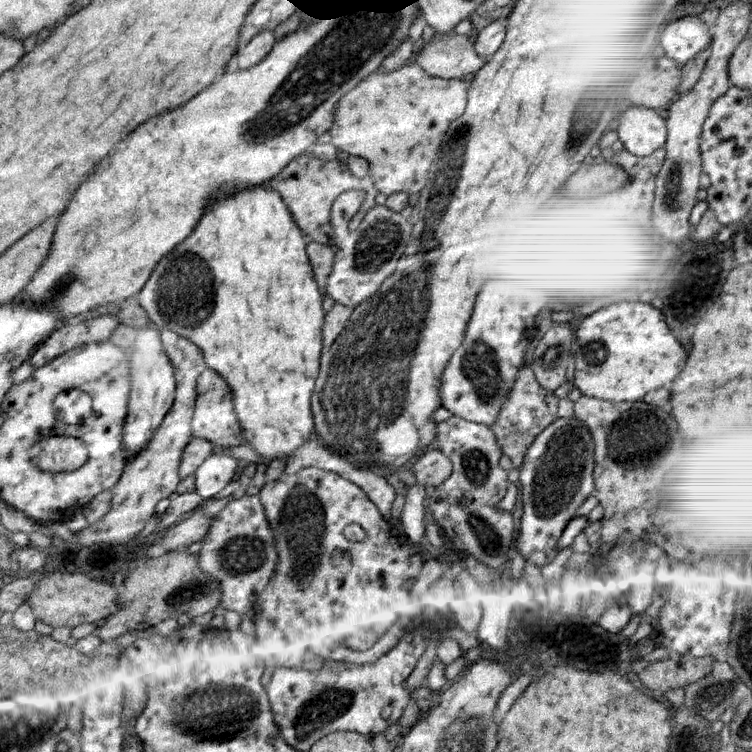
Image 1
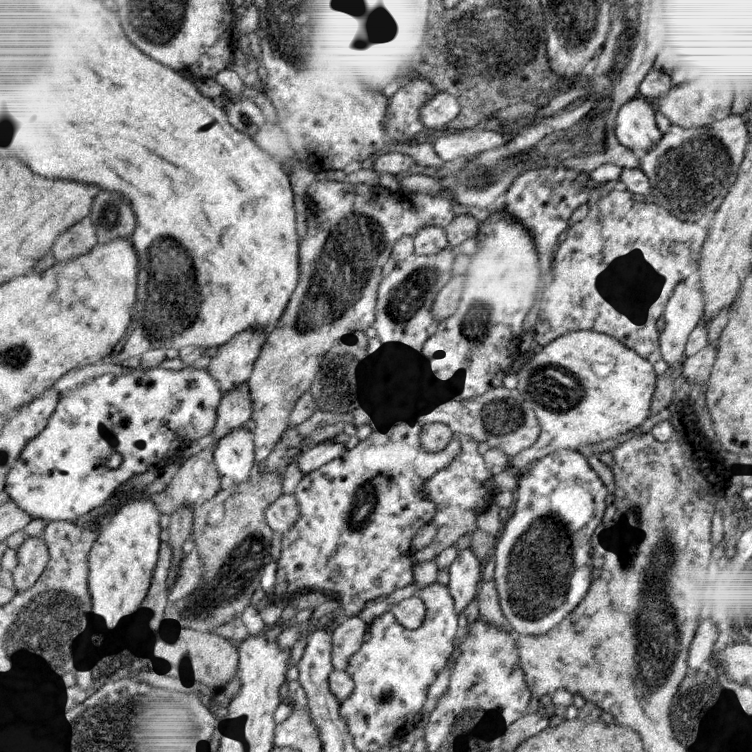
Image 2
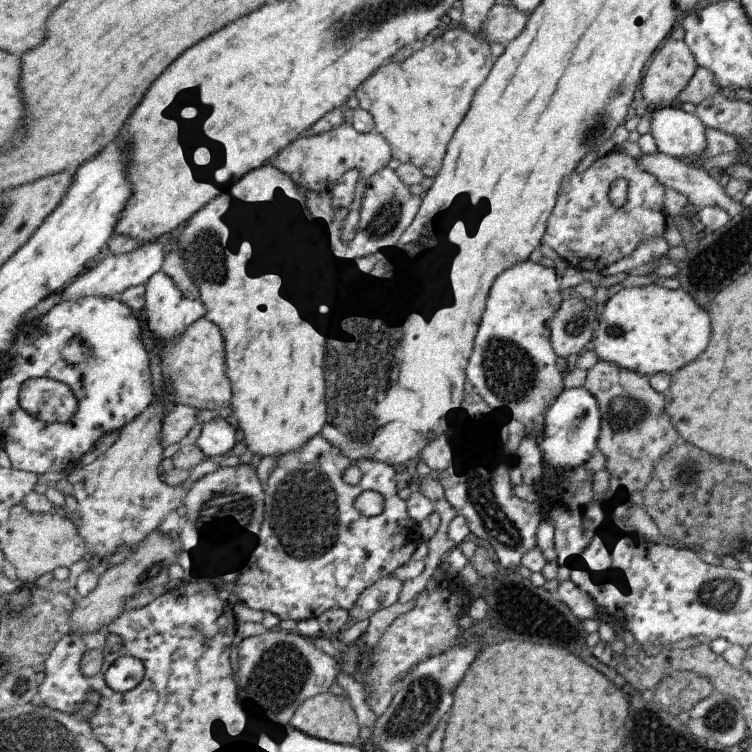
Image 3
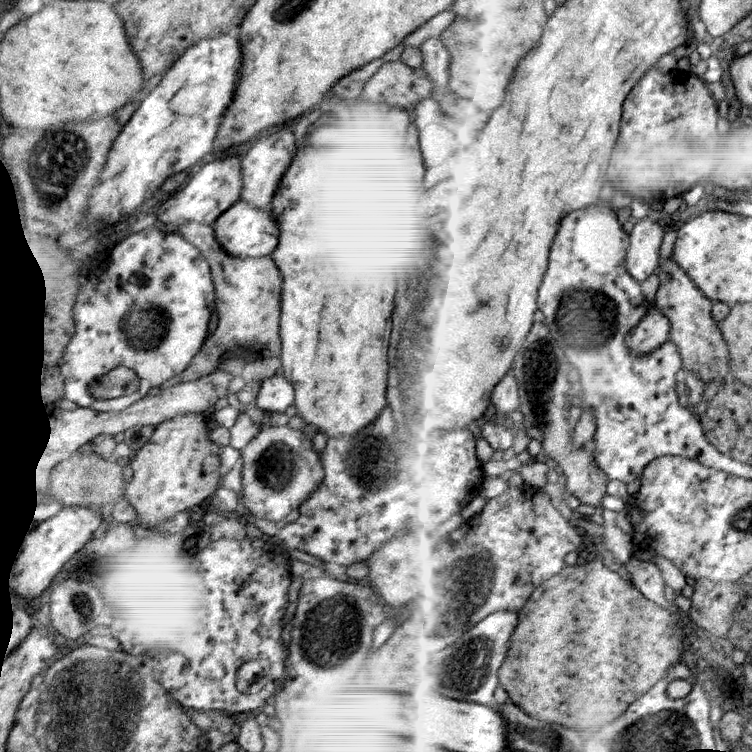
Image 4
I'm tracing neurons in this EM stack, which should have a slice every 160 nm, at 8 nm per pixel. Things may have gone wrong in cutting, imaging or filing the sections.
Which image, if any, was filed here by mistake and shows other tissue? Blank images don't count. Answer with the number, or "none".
none

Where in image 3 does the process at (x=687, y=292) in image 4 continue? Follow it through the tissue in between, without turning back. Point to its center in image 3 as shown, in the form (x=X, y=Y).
(x=636, y=434)

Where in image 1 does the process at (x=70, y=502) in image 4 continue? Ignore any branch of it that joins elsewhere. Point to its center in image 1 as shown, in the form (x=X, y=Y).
(x=70, y=601)

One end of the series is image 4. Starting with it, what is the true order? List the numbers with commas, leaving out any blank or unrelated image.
4, 3, 1, 2

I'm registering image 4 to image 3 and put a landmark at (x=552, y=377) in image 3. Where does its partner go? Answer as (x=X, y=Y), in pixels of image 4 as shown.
(x=619, y=305)

